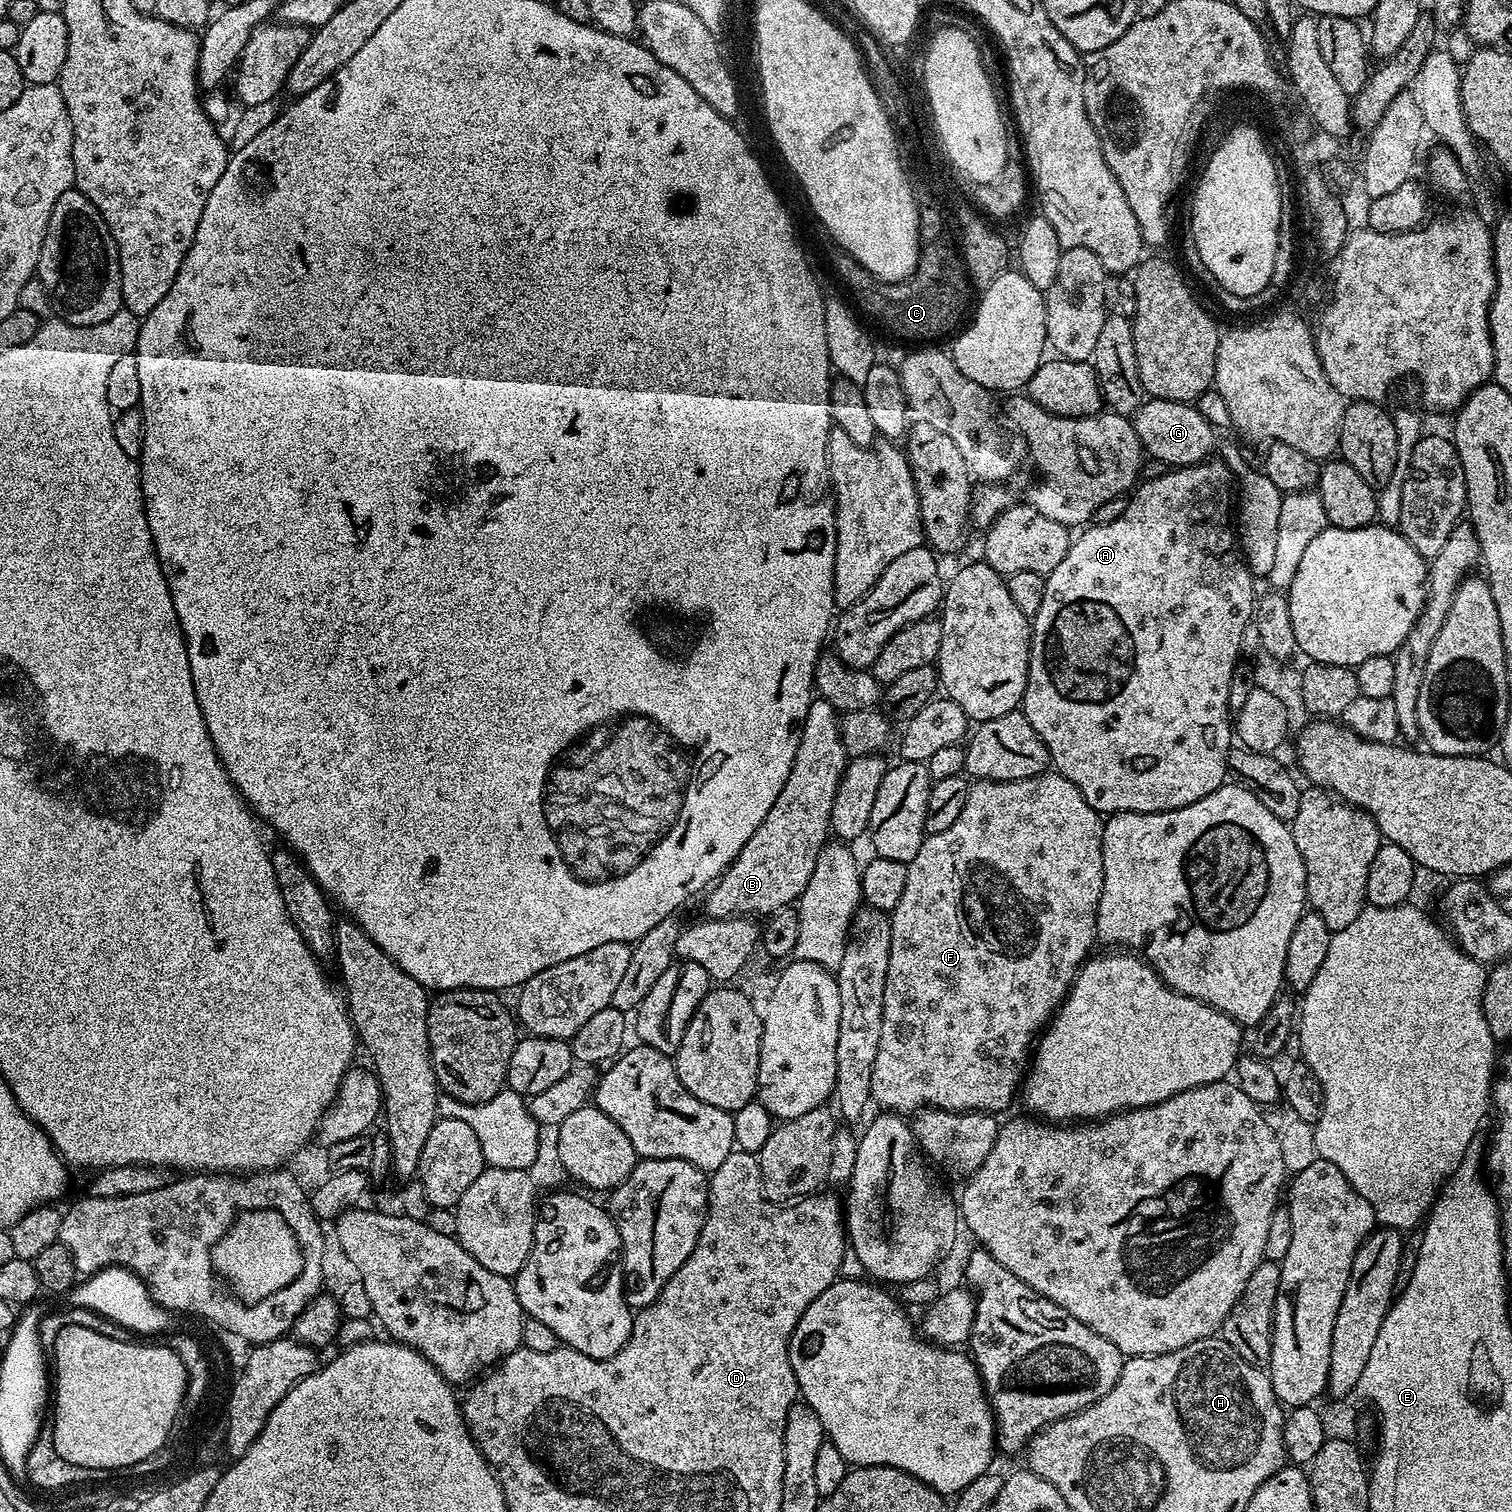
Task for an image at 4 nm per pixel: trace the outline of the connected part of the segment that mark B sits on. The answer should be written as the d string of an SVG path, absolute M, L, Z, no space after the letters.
M813 699L800 730L800 745L790 778L786 778L786 786L782 786L782 794L774 798L774 806L770 806L766 818L762 818L762 826L754 830L750 842L742 846L724 875L711 885L708 901L704 904L708 911L705 913L720 918L751 917L753 914L767 918L780 908L799 901L806 890L806 882L810 882L810 874L814 874L820 849L829 843L830 810L849 759L840 737L836 709L830 702Z

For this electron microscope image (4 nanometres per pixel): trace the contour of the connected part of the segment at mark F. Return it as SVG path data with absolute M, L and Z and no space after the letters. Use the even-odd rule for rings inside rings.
M1055 770L1044 772L1041 776L1026 778L1025 780L978 780L969 783L966 794L966 806L962 806L962 814L958 814L958 822L952 823L947 830L942 830L942 834L933 836L925 835L922 846L918 854L907 865L906 887L902 889L902 899L898 901L898 906L890 913L892 924L892 945L890 946L889 973L886 974L884 1017L882 1018L882 1036L878 1044L877 1057L874 1059L873 1073L870 1077L871 1099L881 1104L883 1111L888 1114L915 1114L922 1108L941 1108L947 1112L987 1112L989 1114L1000 1114L1003 1108L1008 1108L1012 1104L1012 1099L1017 1099L1022 1088L1022 1081L1028 1071L1030 1057L1034 1051L1034 1034L1039 1033L1052 1019L1055 1011L1068 996L1068 990L1076 980L1076 973L1080 971L1080 965L1089 959L1093 951L1092 940L1097 939L1096 935L1096 915L1098 914L1098 902L1102 898L1102 878L1104 877L1104 867L1102 866L1102 834L1104 833L1104 820L1101 813L1096 812L1082 798L1078 786L1070 782L1066 777L1061 776Z

